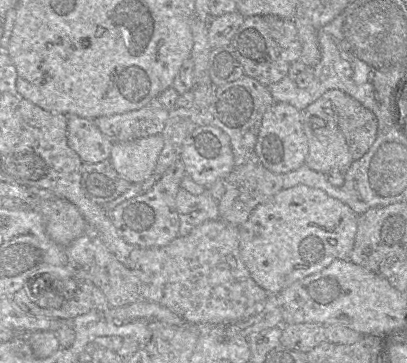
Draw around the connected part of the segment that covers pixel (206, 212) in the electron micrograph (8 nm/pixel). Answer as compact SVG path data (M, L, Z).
M208 187L200 195L193 195L179 188L176 195L176 211L180 221L178 237L188 235L204 222L220 219L218 201L211 196Z

